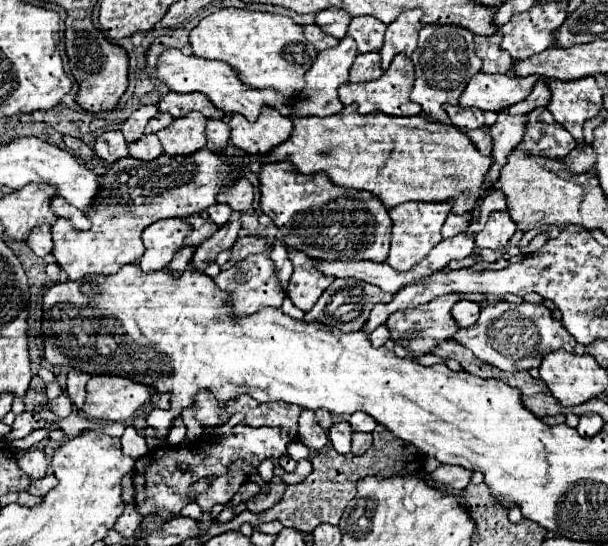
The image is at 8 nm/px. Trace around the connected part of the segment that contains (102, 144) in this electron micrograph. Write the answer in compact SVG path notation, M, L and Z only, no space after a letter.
M117 130L117 132L105 132L97 138L95 142L95 152L101 160L107 160L109 164L111 162L117 162L119 158L127 158L129 156L129 150L127 150L127 142L123 138L123 134Z

